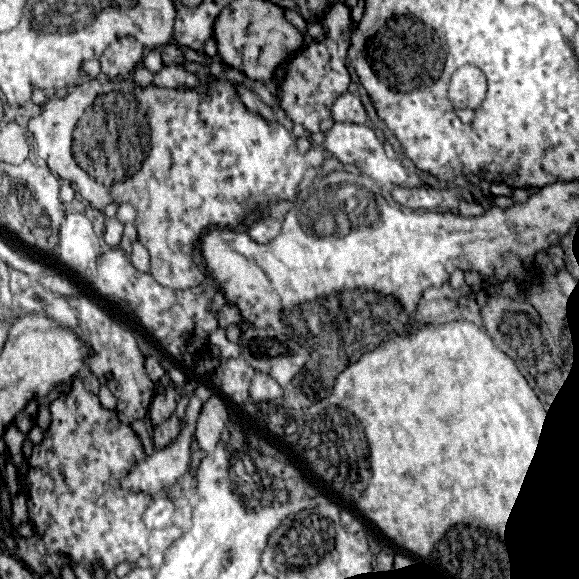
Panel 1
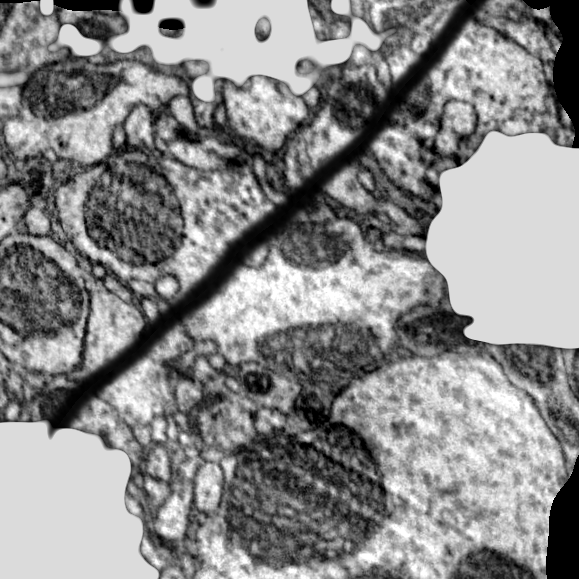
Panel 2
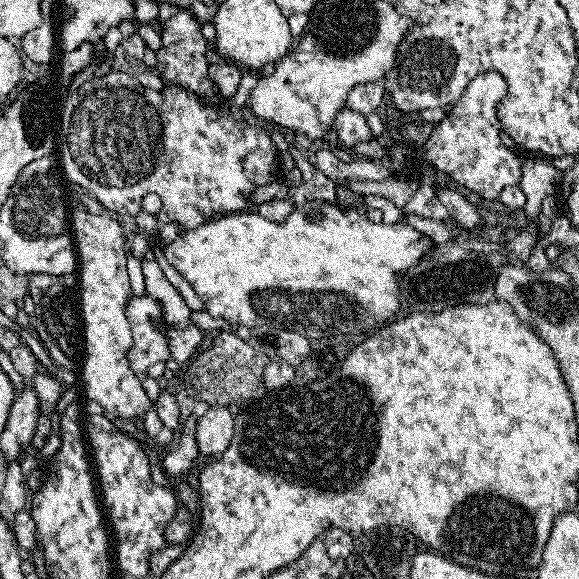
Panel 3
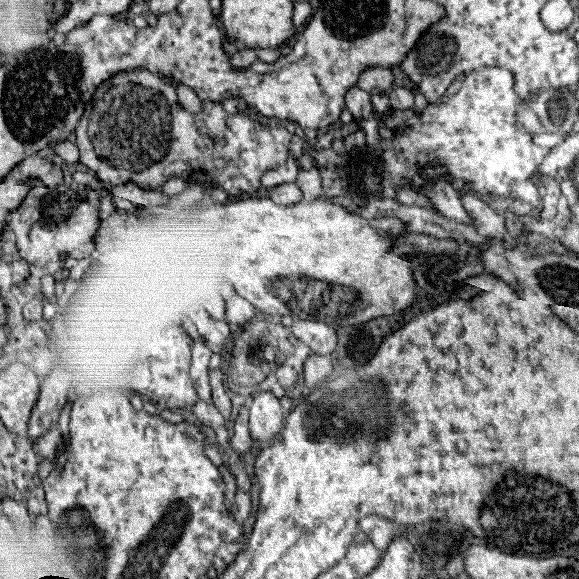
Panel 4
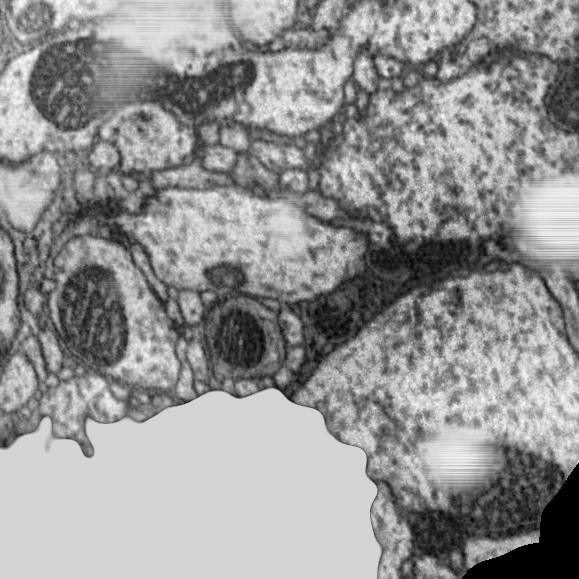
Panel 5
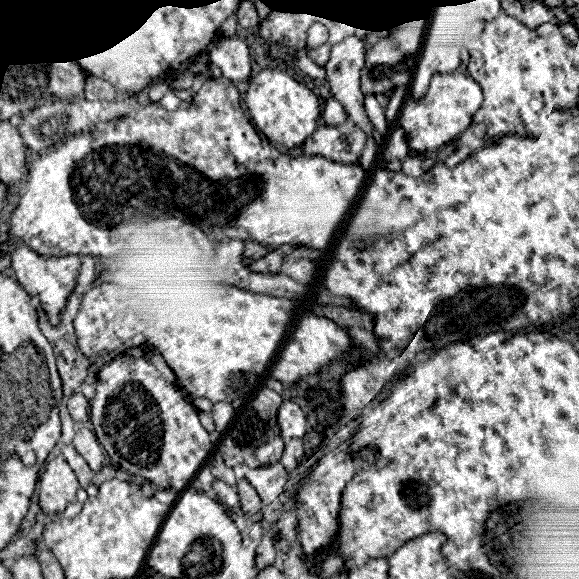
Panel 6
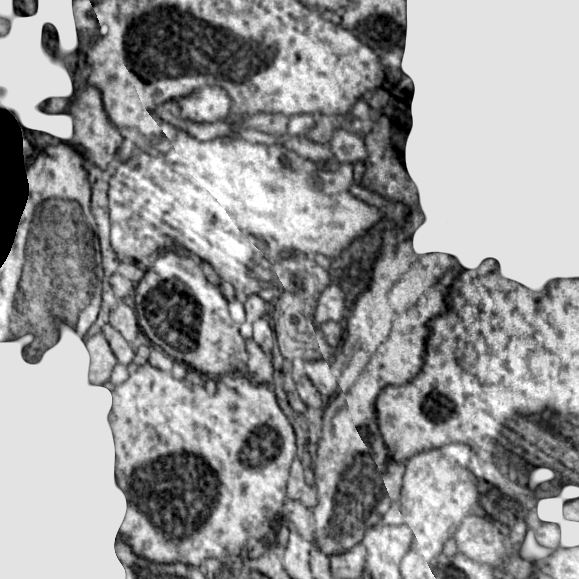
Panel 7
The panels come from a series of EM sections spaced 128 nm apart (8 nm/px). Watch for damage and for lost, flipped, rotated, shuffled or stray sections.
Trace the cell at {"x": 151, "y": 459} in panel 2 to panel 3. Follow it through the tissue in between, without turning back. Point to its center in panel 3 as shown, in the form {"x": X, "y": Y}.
{"x": 169, "y": 413}

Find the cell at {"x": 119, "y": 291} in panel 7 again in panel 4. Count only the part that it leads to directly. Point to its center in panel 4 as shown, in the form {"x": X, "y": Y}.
{"x": 34, "y": 311}

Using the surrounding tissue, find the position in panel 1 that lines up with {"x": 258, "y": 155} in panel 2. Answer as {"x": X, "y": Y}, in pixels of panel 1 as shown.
{"x": 240, "y": 78}

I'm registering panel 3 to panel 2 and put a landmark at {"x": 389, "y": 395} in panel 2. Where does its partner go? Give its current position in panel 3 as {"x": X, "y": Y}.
{"x": 407, "y": 354}

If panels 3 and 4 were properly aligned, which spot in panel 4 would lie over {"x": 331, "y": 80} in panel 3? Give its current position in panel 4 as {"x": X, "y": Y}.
{"x": 340, "y": 67}

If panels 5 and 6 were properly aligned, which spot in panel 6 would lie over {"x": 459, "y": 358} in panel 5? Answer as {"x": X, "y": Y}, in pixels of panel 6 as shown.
{"x": 489, "y": 420}

